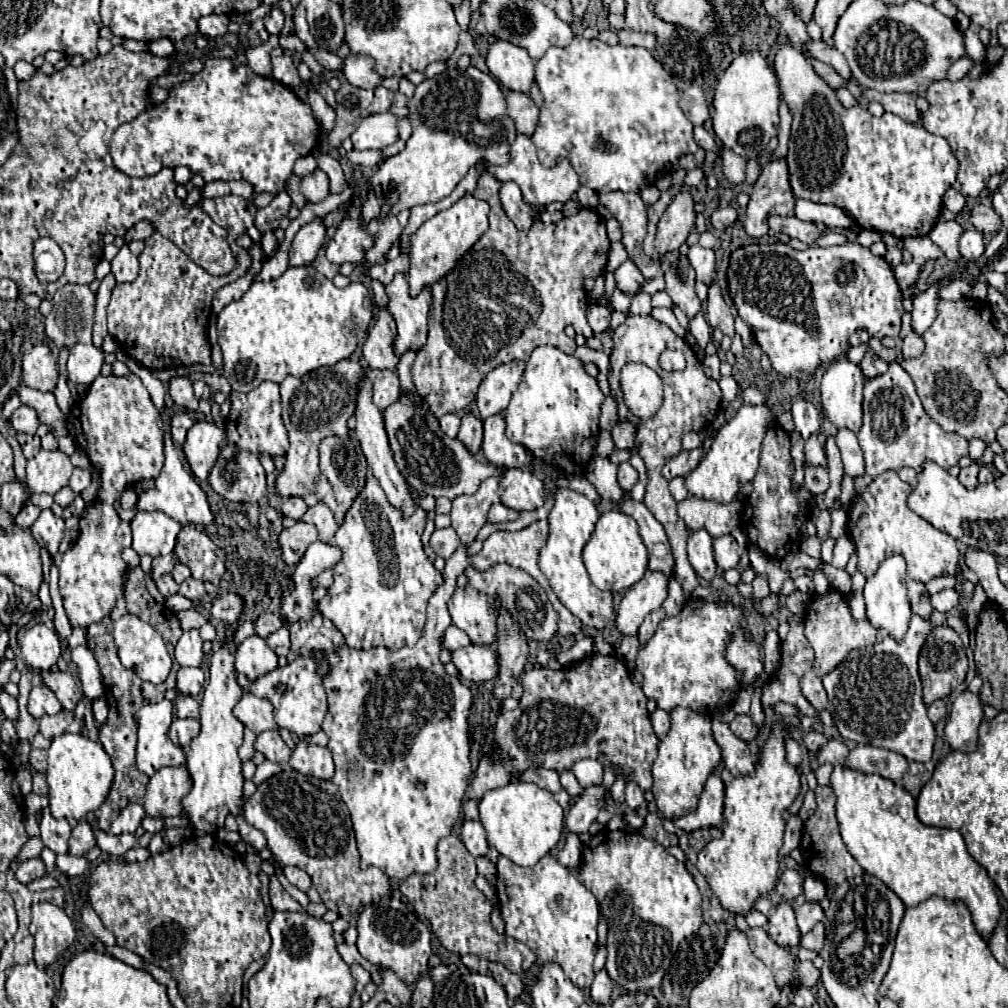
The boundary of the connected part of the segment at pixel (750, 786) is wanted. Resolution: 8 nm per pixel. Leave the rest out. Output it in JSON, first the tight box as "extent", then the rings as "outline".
{"extent":[697,721,801,915],"outline":[[[775,721],[771,725],[771,733],[761,747],[761,757],[755,763],[755,773],[749,777],[735,777],[727,789],[725,789],[725,827],[723,827],[723,837],[713,839],[701,853],[697,861],[697,869],[701,875],[707,879],[709,887],[713,893],[719,897],[721,905],[729,909],[731,913],[745,915],[747,911],[753,909],[753,903],[759,899],[759,895],[767,893],[769,889],[775,887],[777,881],[777,871],[779,871],[779,847],[783,843],[783,829],[785,823],[781,819],[781,813],[789,809],[789,805],[795,801],[795,797],[801,791],[799,783],[799,773],[797,769],[787,761],[787,751],[785,751],[785,737],[789,735],[785,721]]]}

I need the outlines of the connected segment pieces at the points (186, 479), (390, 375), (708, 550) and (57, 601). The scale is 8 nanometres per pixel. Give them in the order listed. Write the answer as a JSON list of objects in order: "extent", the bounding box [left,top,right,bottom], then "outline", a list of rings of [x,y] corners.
[{"extent":[135,421,213,525],"outline":[[[163,421],[163,429],[165,429],[165,465],[161,469],[161,475],[159,475],[159,481],[153,489],[149,491],[143,491],[139,493],[137,497],[137,503],[135,507],[139,511],[163,511],[165,515],[169,515],[171,519],[175,519],[177,523],[185,525],[185,523],[195,523],[195,525],[209,525],[213,521],[213,515],[211,515],[211,509],[209,509],[209,503],[207,503],[207,497],[205,493],[201,491],[201,487],[197,485],[197,481],[185,471],[173,443],[169,441],[169,435],[167,435],[167,423]]]},{"extent":[369,371,401,411],"outline":[[[369,371],[369,379],[373,381],[373,403],[377,409],[385,411],[389,405],[393,405],[393,401],[401,397],[399,377],[393,371]]]},{"extent":[687,529,717,581],"outline":[[[697,529],[691,533],[687,539],[687,553],[695,573],[711,581],[715,577],[717,565],[713,561],[713,537],[707,533],[707,529]]]},{"extent":[51,565,71,637],"outline":[[[51,565],[51,599],[53,599],[53,609],[55,609],[55,631],[59,637],[69,637],[71,635],[71,625],[69,625],[69,617],[65,617],[65,607],[63,607],[63,601],[61,601],[61,593],[59,593],[59,571],[55,565]]]}]

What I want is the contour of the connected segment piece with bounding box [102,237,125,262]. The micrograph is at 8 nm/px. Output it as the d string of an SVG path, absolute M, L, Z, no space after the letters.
M115 237L115 241L113 241L113 243L105 245L105 249L103 249L102 253L102 259L111 262L111 259L119 253L119 249L121 249L123 245L125 245L125 237Z

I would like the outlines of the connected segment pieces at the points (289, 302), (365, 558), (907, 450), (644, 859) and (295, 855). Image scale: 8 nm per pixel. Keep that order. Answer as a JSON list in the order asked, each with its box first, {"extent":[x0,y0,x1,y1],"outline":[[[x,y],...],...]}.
[{"extent":[217,265,375,393],"outline":[[[313,265],[289,267],[279,279],[269,283],[255,281],[239,301],[229,303],[217,315],[217,341],[223,351],[225,369],[223,375],[231,383],[233,391],[249,393],[263,381],[281,383],[287,375],[303,377],[317,367],[333,367],[337,361],[349,359],[357,345],[365,339],[369,321],[373,317],[373,307],[375,303],[363,283],[349,283],[347,287],[339,289]]]},{"extent":[317,475,443,649],"outline":[[[367,475],[365,487],[329,541],[343,551],[343,557],[333,567],[333,585],[317,603],[319,611],[343,633],[349,647],[401,649],[417,643],[425,625],[427,599],[443,581],[421,545],[425,521],[427,511],[421,507],[413,515],[401,517],[401,509],[389,505],[377,477]]]},{"extent":[845,363,967,511],"outline":[[[891,363],[889,371],[885,375],[865,381],[863,425],[861,425],[857,437],[859,437],[859,445],[865,453],[867,467],[865,467],[865,475],[855,479],[855,493],[849,501],[849,505],[845,507],[847,511],[861,497],[861,493],[865,493],[869,481],[877,479],[887,469],[897,471],[901,467],[913,467],[919,471],[919,465],[923,461],[935,461],[939,467],[949,469],[949,467],[957,465],[957,461],[961,457],[967,455],[967,439],[957,433],[943,431],[941,425],[937,425],[925,413],[909,373],[905,373],[905,369],[901,369],[899,363]]]},{"extent":[579,829,701,993],"outline":[[[603,829],[583,847],[579,881],[597,897],[609,923],[605,965],[609,977],[629,993],[659,987],[679,943],[693,937],[701,927],[701,893],[685,863],[679,863],[661,843],[645,839],[641,833]]]},{"extent":[243,769,389,917],"outline":[[[285,769],[257,787],[245,803],[243,817],[249,825],[265,833],[267,847],[279,865],[295,865],[309,873],[313,887],[329,911],[345,917],[361,911],[363,905],[378,903],[389,892],[389,879],[380,869],[376,868],[376,877],[361,871],[349,811],[337,785],[331,781]]]}]

